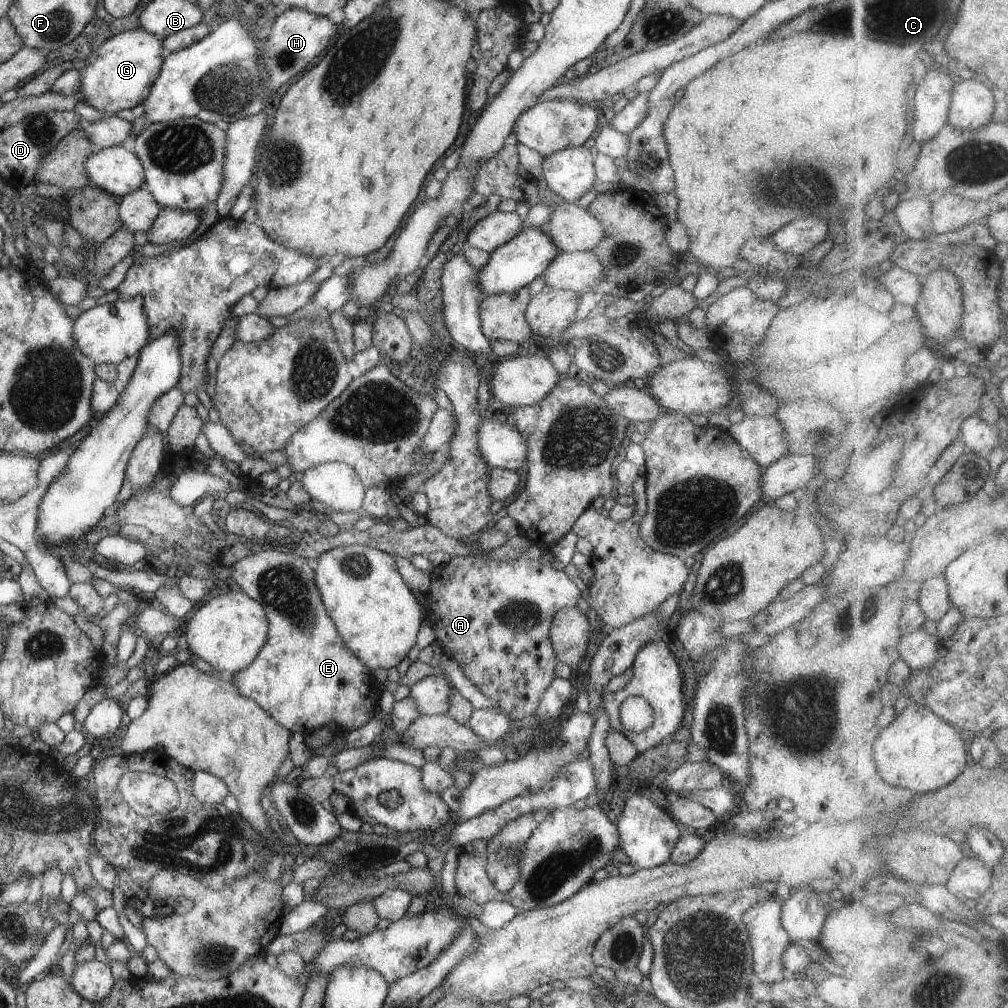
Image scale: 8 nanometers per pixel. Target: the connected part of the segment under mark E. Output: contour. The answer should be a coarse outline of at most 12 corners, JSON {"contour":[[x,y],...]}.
{"contour":[[265,549],[230,568],[264,607],[242,696],[308,738],[379,711],[314,562]]}

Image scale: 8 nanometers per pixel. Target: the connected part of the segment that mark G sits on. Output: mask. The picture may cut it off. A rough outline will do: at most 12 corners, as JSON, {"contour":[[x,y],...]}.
{"contour":[[158,35],[112,36],[86,59],[86,104],[138,111],[164,62]]}

